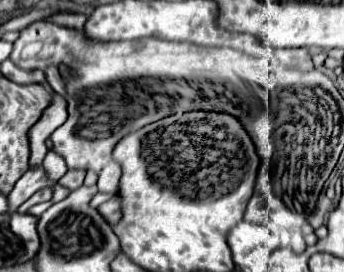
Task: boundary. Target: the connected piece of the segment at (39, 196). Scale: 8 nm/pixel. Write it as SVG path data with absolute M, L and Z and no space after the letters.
M50 188L38 190L34 196L30 196L30 198L18 208L18 212L28 212L30 206L34 206L34 204L38 204L38 202L46 202L46 200L50 200L50 198L52 198L52 190L50 190Z

